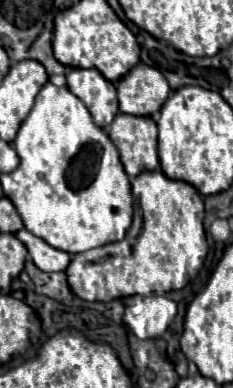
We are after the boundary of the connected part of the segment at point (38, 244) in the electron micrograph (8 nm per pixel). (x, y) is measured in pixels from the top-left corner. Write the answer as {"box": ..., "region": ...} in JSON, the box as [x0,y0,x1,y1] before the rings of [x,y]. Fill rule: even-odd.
{"box":[17,229,69,273],"region":[[[21,229],[17,233],[17,239],[21,239],[21,243],[27,247],[31,261],[41,271],[53,273],[53,271],[65,271],[67,269],[67,265],[69,265],[69,253],[59,251],[59,249],[53,249],[41,237],[35,237],[27,229]]]}

